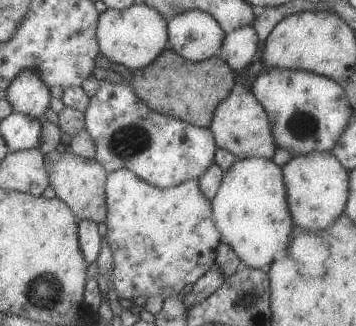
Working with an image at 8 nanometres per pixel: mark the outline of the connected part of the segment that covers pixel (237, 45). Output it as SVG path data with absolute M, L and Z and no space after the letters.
M253 26L237 28L226 34L218 57L237 73L251 65L259 56L259 38Z

